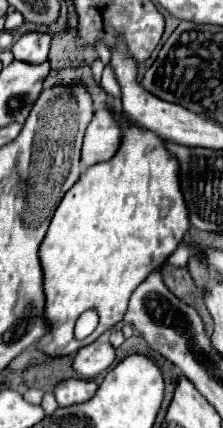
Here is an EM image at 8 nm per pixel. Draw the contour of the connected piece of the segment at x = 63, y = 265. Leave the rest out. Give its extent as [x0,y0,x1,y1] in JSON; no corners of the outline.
[37,124,191,356]

